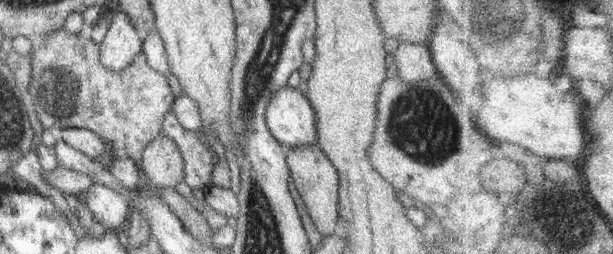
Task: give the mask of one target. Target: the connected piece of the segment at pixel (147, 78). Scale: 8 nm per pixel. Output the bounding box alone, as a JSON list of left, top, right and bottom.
[29,29,175,162]

